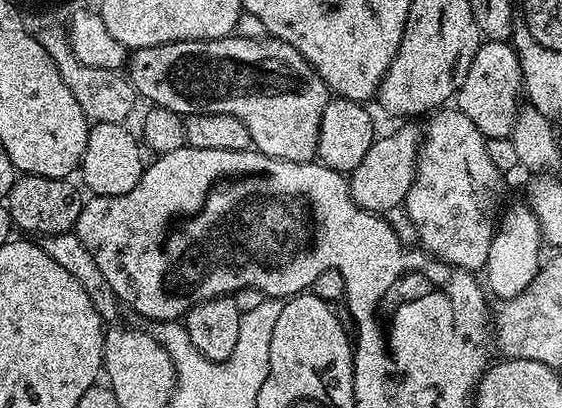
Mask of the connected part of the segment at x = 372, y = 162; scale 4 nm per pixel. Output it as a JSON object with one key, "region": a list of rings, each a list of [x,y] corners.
{"region":[[[401,124],[394,134],[386,138],[374,137],[371,148],[367,148],[367,156],[363,156],[363,164],[355,168],[353,173],[348,175],[349,191],[363,208],[372,214],[388,215],[388,210],[393,210],[402,205],[411,188],[413,178],[417,175],[417,152],[421,145],[423,130],[417,124]]]}

